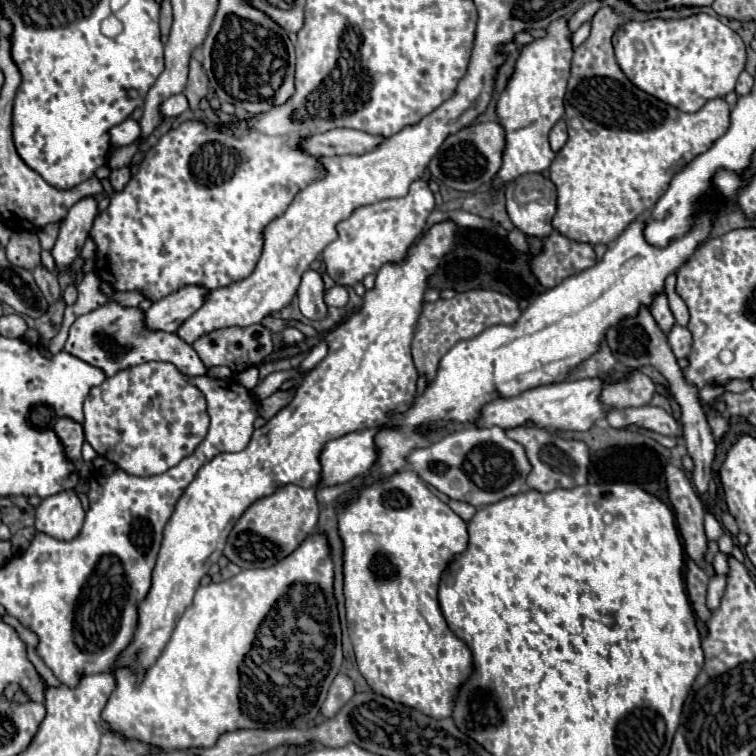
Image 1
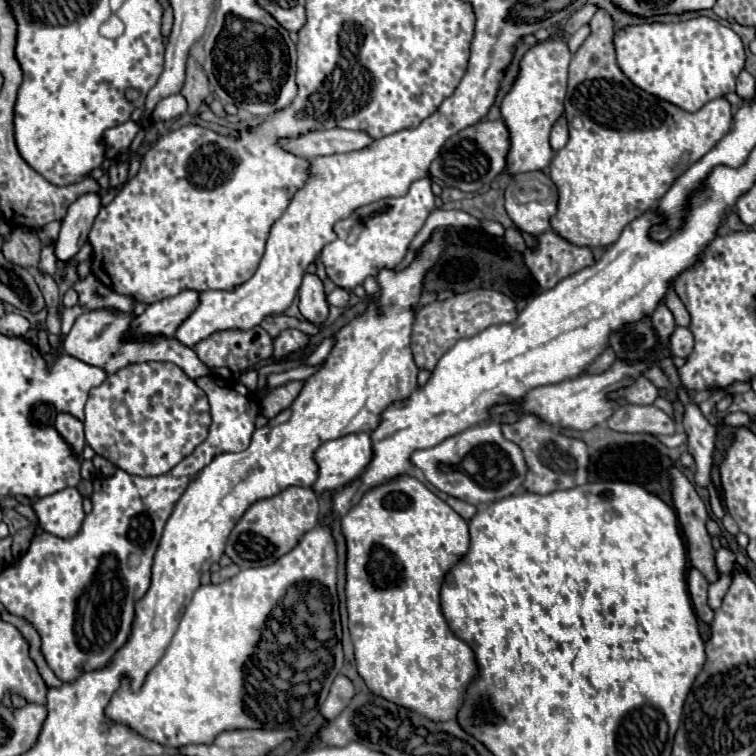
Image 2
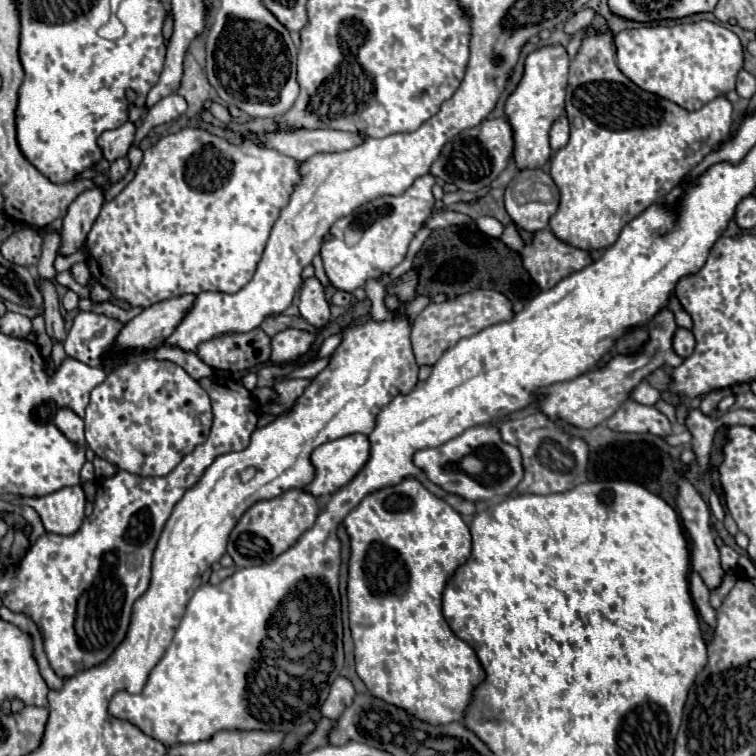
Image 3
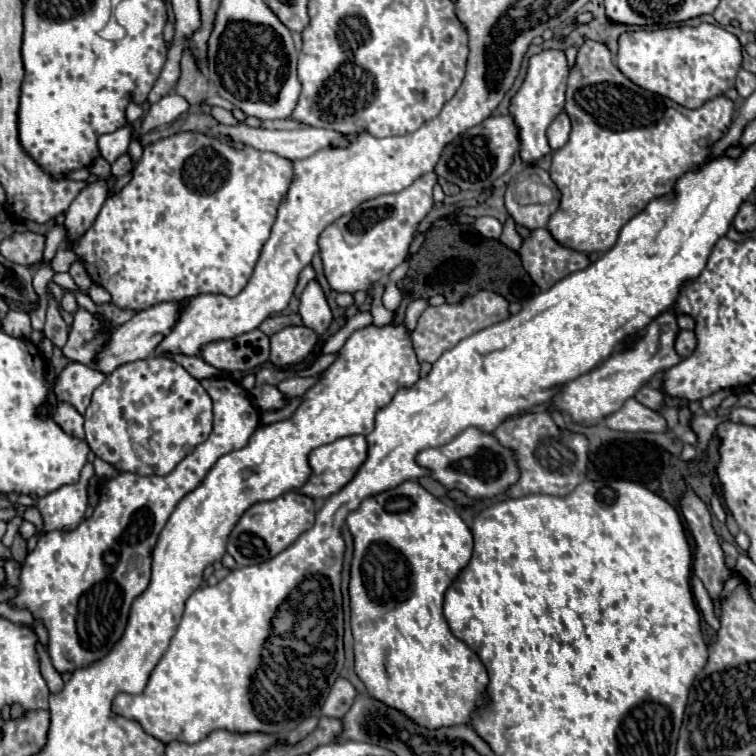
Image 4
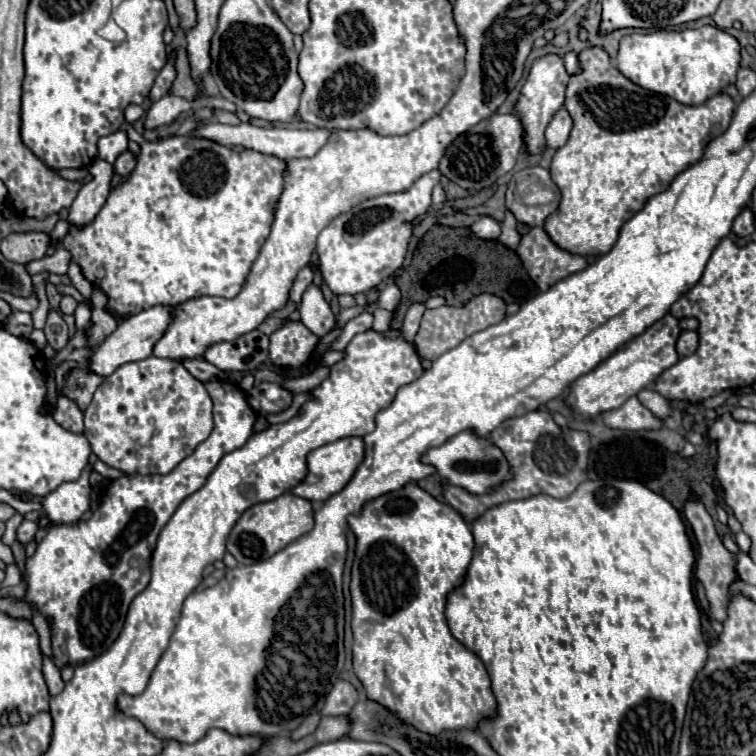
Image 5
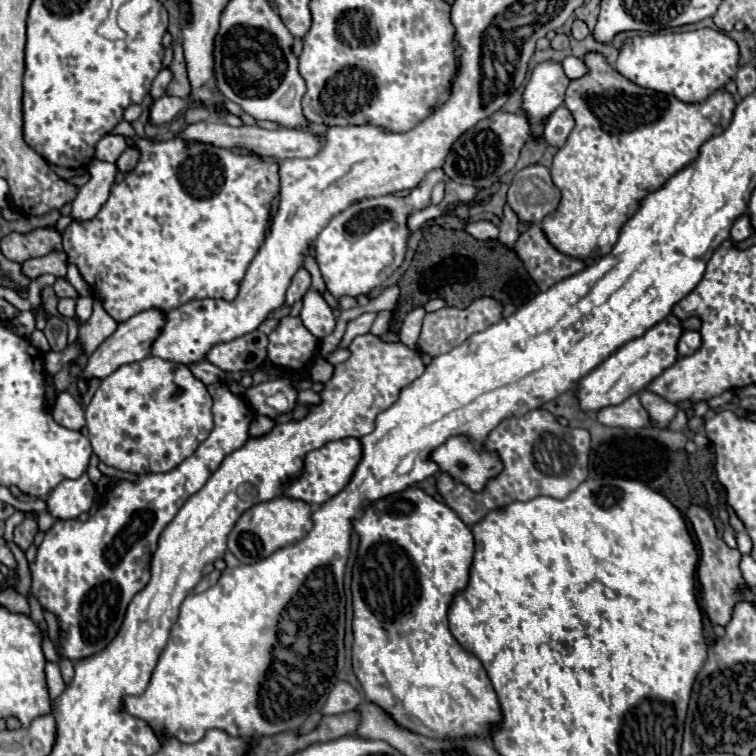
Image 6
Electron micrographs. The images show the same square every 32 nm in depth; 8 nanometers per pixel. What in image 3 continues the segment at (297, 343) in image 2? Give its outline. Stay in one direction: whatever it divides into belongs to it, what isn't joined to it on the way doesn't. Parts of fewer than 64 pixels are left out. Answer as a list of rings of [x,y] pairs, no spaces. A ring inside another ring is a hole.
[[[286,328],[278,332],[272,338],[272,356],[270,360],[274,364],[288,364],[298,358],[302,358],[314,342],[314,334],[308,330],[298,330],[298,328]]]

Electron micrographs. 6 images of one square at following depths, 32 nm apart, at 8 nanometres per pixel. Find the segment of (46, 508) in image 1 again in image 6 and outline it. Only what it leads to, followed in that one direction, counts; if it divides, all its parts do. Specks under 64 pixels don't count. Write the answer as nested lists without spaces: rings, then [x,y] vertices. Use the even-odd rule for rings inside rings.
[[[87,473],[76,480],[62,480],[54,492],[50,492],[48,512],[60,520],[72,520],[82,512],[88,512],[94,502],[96,488]]]

